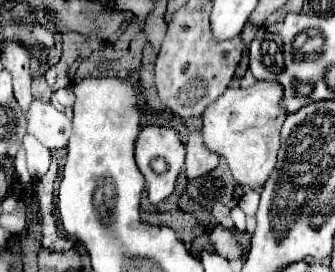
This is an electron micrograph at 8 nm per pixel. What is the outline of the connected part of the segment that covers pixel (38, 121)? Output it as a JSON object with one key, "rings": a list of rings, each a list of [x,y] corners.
{"rings":[[[33,99],[27,111],[27,133],[35,135],[47,149],[59,149],[69,141],[71,119],[51,103]]]}

